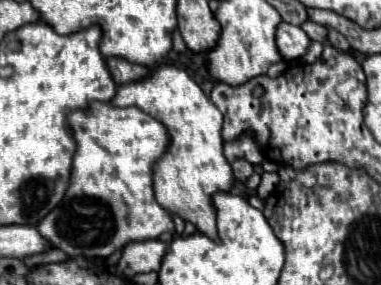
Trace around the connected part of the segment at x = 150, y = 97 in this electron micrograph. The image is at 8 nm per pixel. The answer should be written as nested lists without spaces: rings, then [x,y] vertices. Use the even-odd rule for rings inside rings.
[[[160,66],[142,82],[120,86],[112,104],[138,106],[146,114],[154,114],[170,130],[170,150],[154,166],[154,194],[166,210],[192,222],[210,240],[218,240],[212,196],[216,192],[230,192],[236,182],[222,150],[222,112],[184,70],[174,66]]]

